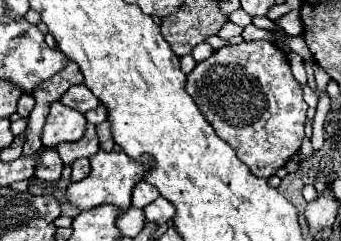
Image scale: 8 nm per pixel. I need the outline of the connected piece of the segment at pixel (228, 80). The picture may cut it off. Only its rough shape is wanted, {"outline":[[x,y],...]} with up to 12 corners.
{"outline":[[215,50],[185,90],[259,178],[301,148],[287,54]]}

